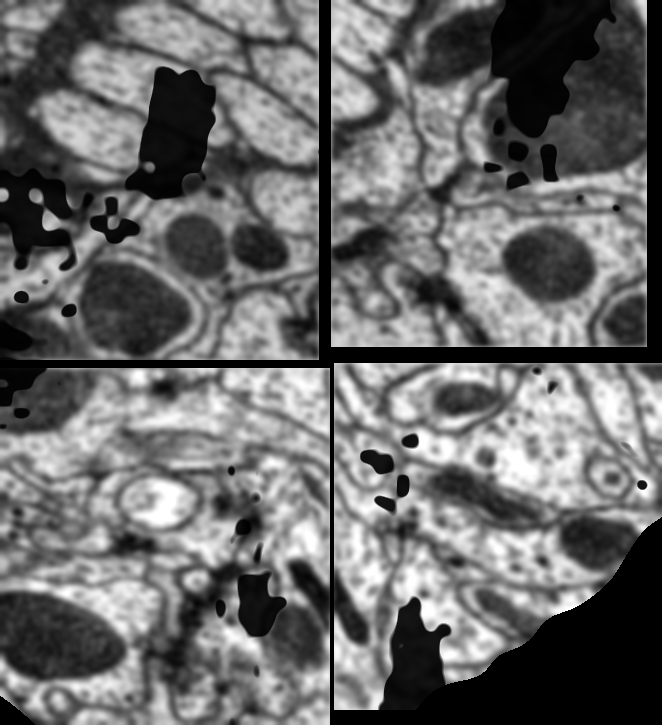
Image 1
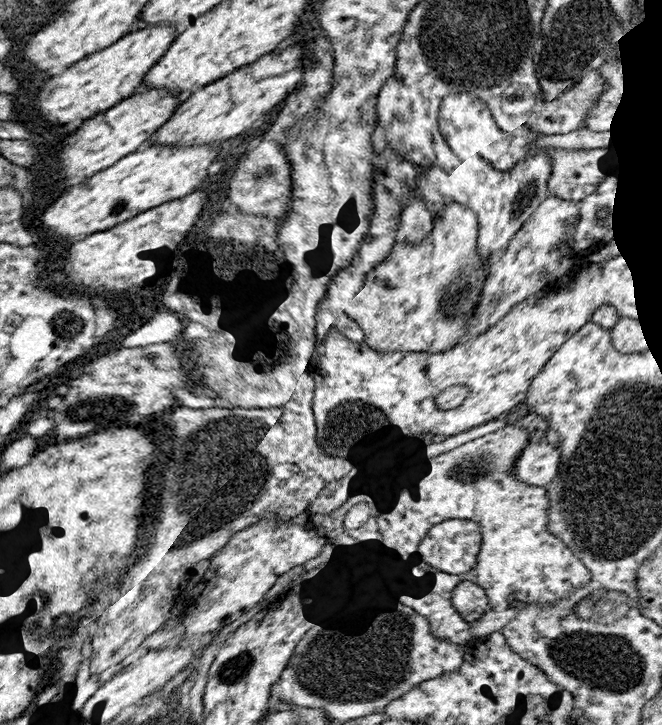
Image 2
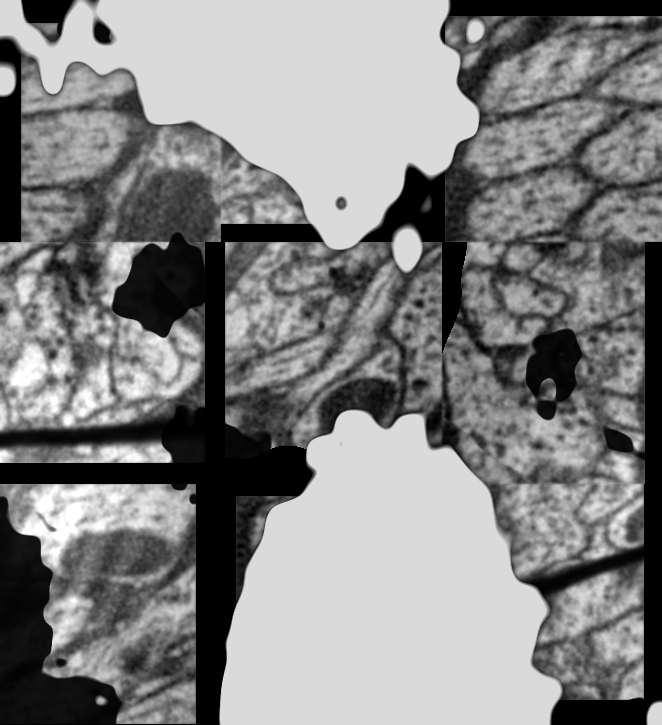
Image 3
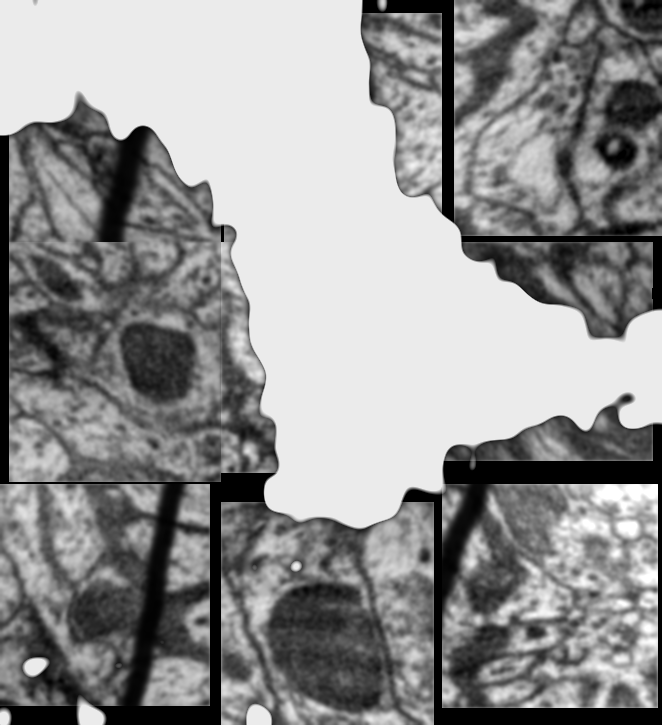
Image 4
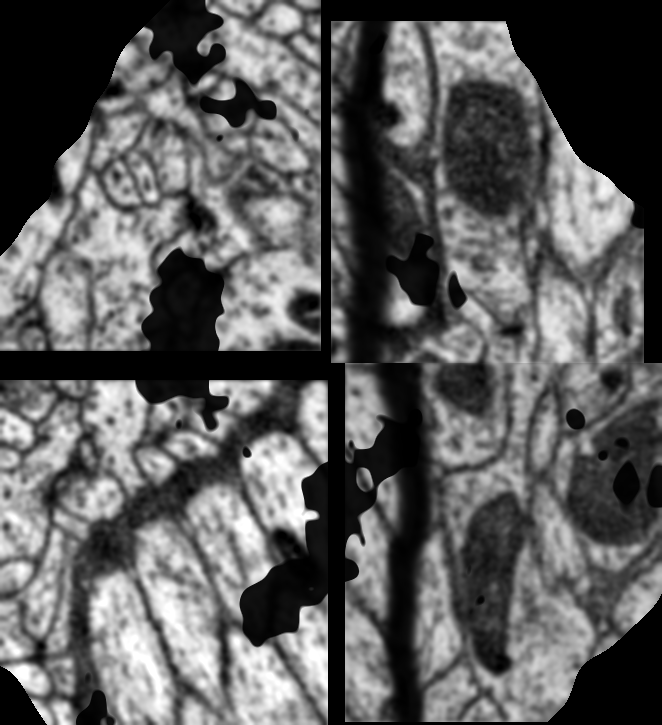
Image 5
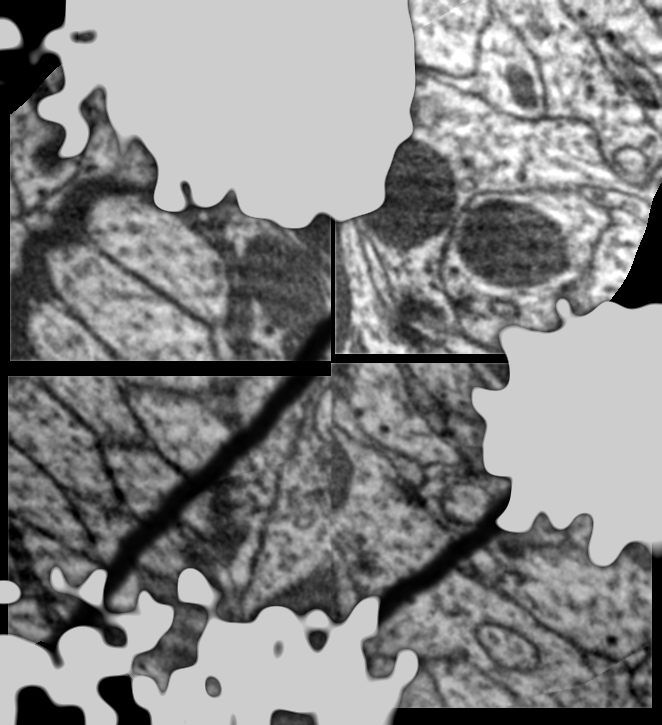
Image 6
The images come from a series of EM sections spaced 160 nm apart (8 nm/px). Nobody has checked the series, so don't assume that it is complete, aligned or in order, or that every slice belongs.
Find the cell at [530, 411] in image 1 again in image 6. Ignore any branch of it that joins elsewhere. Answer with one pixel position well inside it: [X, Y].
[579, 87]

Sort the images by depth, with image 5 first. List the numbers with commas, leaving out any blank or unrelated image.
5, 3, 4, 2, 6, 1

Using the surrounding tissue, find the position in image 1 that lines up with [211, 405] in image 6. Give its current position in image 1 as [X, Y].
[273, 168]

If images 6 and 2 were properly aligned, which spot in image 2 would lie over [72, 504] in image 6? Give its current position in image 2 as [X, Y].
[100, 37]

